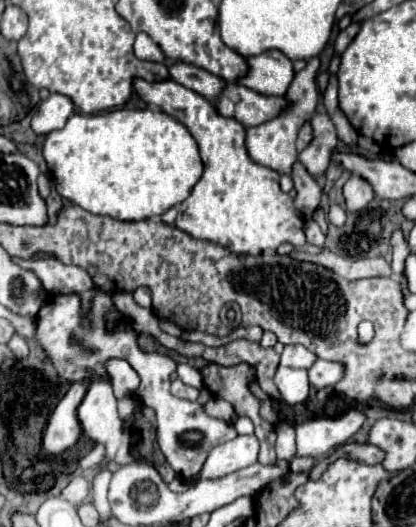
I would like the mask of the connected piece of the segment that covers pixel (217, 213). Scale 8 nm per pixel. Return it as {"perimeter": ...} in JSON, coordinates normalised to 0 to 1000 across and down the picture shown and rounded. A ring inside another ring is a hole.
{"perimeter":[[[327,150],[322,173],[341,192],[433,230],[471,264],[486,294],[490,332],[428,397],[423,431],[433,438],[457,442],[471,454],[538,465],[567,484],[625,484],[635,472],[668,472],[678,461],[697,461],[707,469],[726,469],[736,461],[731,416],[707,397],[702,374],[673,359],[673,332],[596,298],[587,279],[591,245],[567,226],[524,218],[510,192],[418,157],[413,150],[385,157]]]}

